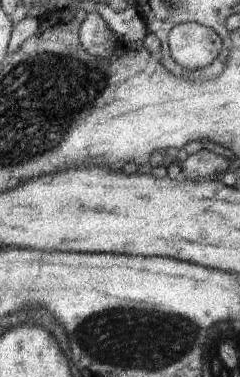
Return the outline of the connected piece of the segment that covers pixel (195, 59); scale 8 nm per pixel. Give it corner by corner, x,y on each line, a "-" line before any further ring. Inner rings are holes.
181,23
168,36
171,58
186,69
205,68
222,52
221,37
209,27

